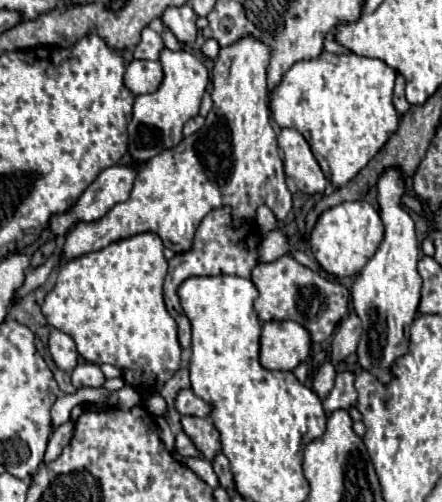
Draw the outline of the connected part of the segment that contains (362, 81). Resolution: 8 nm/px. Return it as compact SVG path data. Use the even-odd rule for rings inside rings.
M322 53L316 59L294 63L284 73L282 81L270 91L270 113L278 127L292 127L304 135L326 179L332 183L332 187L338 189L344 187L348 181L352 181L380 151L380 147L384 147L388 135L396 131L400 117L392 105L394 79L396 71L388 67L382 59L360 57L354 53L348 55Z

